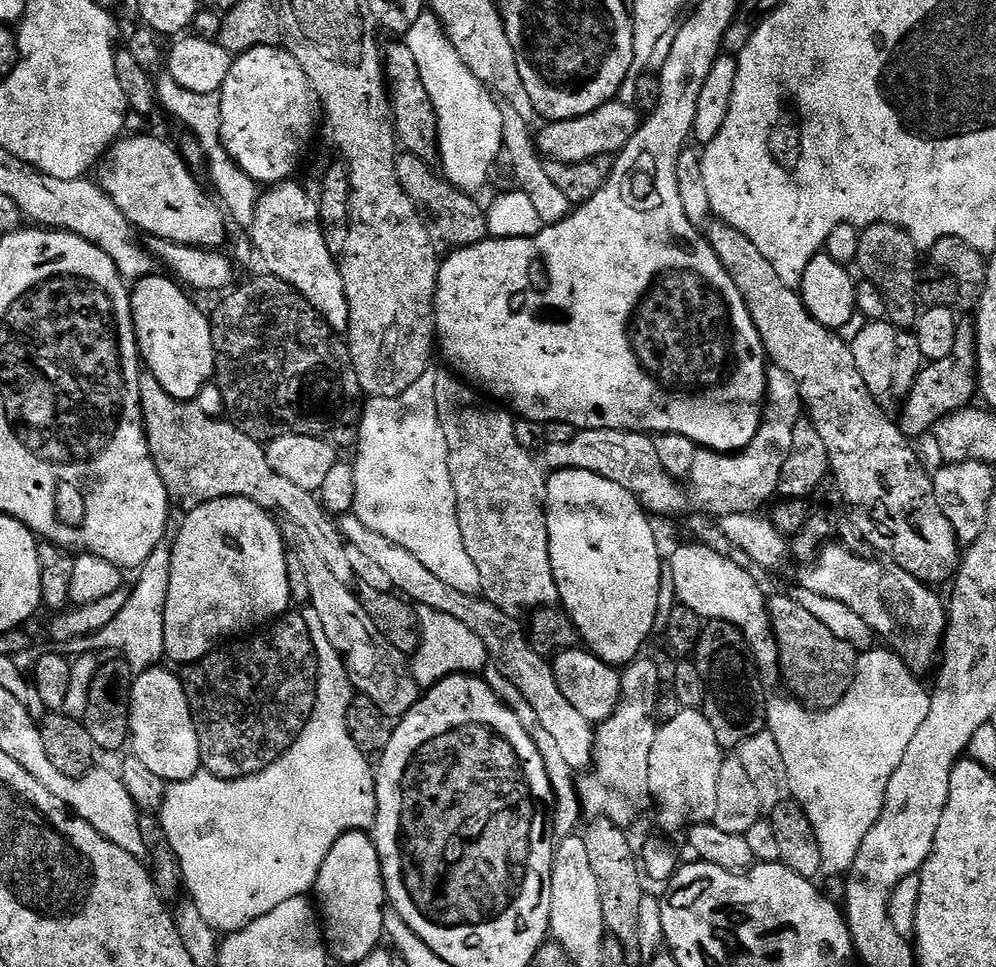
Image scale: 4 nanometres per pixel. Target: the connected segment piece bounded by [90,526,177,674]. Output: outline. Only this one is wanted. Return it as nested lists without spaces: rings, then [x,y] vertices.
[[[172,526],[164,531],[162,542],[158,542],[154,554],[150,554],[150,558],[146,558],[144,565],[135,573],[136,585],[131,585],[126,606],[122,606],[121,612],[107,626],[102,626],[102,630],[90,637],[90,644],[124,659],[136,674],[157,667],[165,659],[166,596],[170,590],[170,558],[176,533],[177,529]]]

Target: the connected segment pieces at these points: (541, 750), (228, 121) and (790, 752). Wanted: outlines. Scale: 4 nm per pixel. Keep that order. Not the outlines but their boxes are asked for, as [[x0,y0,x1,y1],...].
[[482,666,582,838],[219,47,322,186],[766,646,932,874]]

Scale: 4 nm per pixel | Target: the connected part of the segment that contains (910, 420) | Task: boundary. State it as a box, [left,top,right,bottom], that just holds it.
[898,319,977,438]

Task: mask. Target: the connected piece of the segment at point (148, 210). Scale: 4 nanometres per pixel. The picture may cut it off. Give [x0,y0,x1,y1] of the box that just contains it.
[100,136,225,249]

